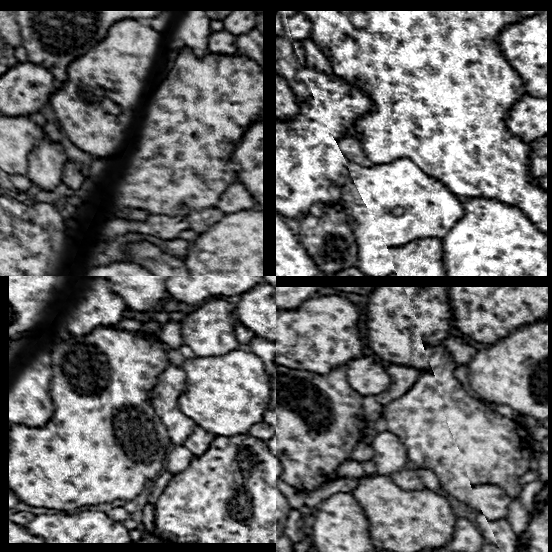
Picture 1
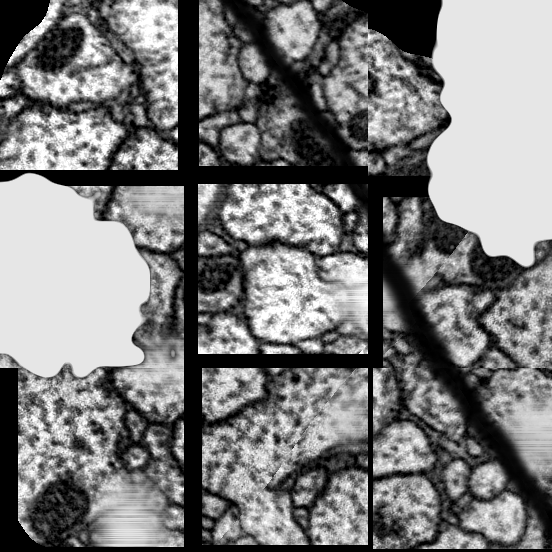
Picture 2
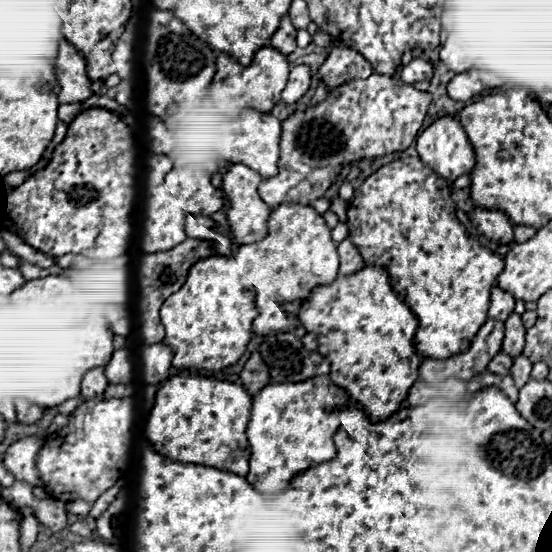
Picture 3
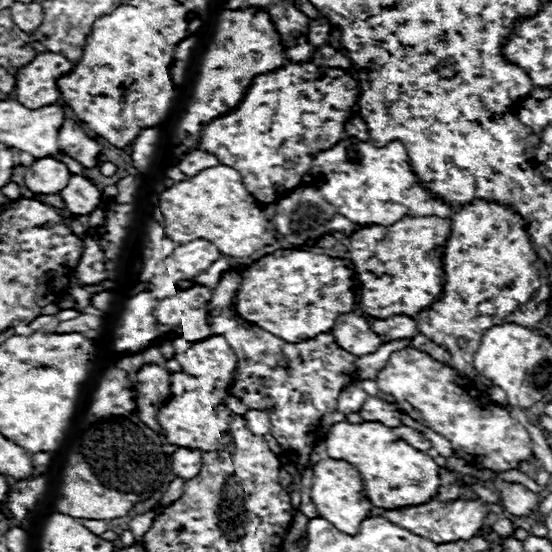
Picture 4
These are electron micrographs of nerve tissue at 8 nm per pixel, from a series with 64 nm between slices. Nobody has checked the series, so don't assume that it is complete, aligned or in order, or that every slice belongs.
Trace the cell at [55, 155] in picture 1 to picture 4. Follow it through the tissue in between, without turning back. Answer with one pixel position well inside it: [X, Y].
[48, 177]

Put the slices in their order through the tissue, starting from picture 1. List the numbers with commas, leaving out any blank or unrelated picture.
1, 2, 3, 4

